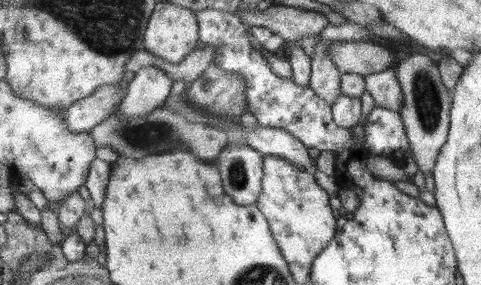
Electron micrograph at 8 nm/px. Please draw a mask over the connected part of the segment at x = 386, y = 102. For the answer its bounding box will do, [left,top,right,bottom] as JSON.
[363,69,402,114]

